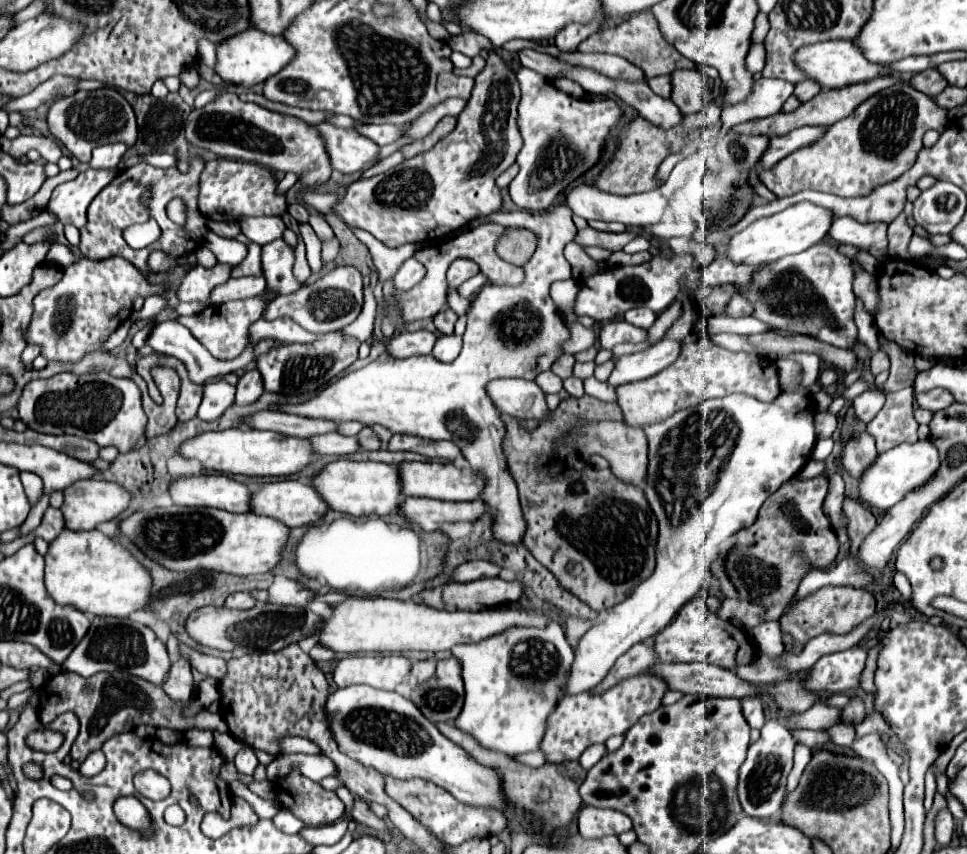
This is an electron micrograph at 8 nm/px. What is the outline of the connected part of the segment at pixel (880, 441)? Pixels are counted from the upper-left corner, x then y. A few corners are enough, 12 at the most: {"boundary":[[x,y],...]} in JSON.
{"boundary":[[912,387],[886,395],[868,423],[880,453],[918,441]]}

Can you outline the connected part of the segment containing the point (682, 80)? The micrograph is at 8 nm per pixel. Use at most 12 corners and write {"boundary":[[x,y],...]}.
{"boundary":[[696,69],[672,73],[672,101],[684,115],[706,107],[708,83]]}

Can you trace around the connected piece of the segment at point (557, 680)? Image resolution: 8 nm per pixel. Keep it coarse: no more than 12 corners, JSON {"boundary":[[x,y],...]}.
{"boundary":[[556,621],[456,645],[456,727],[538,751],[574,649]]}

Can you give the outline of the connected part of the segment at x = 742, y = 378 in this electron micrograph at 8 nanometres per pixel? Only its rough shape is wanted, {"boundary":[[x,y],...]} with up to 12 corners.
{"boundary":[[690,333],[676,363],[616,387],[628,425],[730,393],[780,395],[756,353]]}

